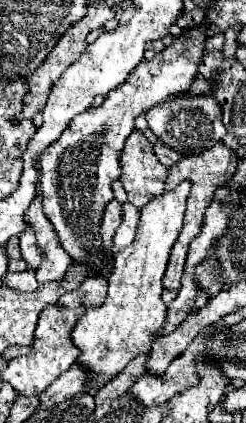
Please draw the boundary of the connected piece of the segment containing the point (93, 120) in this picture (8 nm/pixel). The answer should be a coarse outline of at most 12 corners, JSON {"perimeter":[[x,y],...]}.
{"perimeter":[[207,34],[143,60],[41,154],[43,210],[97,276],[139,114],[191,88]]}

